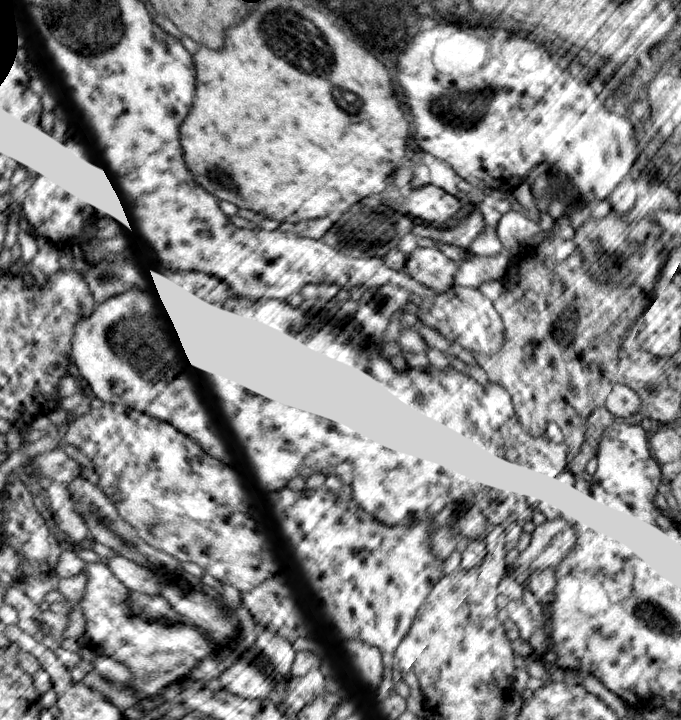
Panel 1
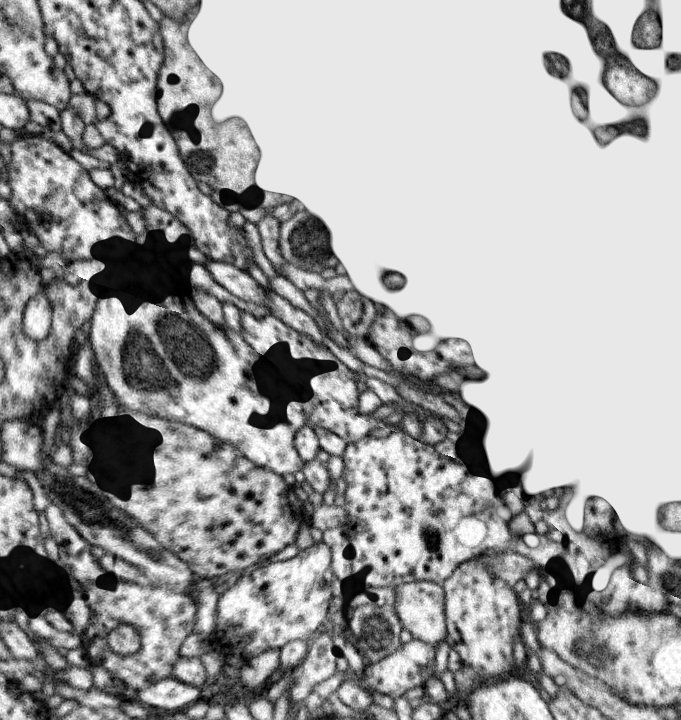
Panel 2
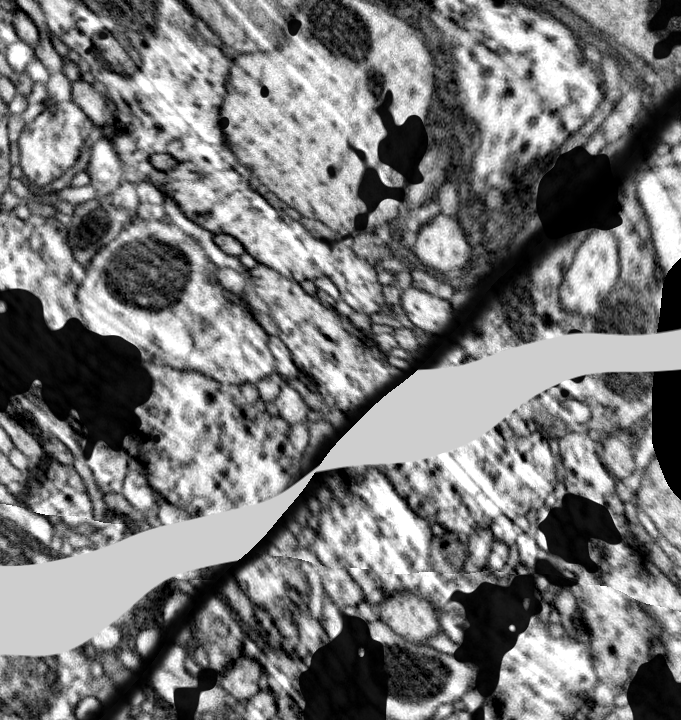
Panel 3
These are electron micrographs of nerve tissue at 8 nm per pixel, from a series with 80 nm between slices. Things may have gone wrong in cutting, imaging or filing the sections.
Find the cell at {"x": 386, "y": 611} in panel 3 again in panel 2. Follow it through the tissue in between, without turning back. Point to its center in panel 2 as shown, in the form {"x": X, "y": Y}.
{"x": 420, "y": 605}

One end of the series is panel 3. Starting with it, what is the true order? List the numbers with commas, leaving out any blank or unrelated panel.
3, 1, 2

